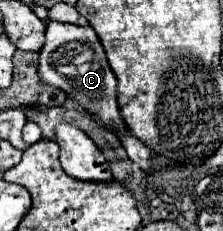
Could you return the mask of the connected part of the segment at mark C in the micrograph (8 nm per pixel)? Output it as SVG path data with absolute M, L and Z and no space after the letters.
M52 21L46 29L46 43L40 51L38 75L46 83L66 91L70 99L78 101L96 121L100 121L108 129L116 133L126 131L126 125L120 117L116 103L116 87L118 87L116 77L108 65L102 43L98 41L98 35L90 25L80 27L80 25L66 25L60 21Z

